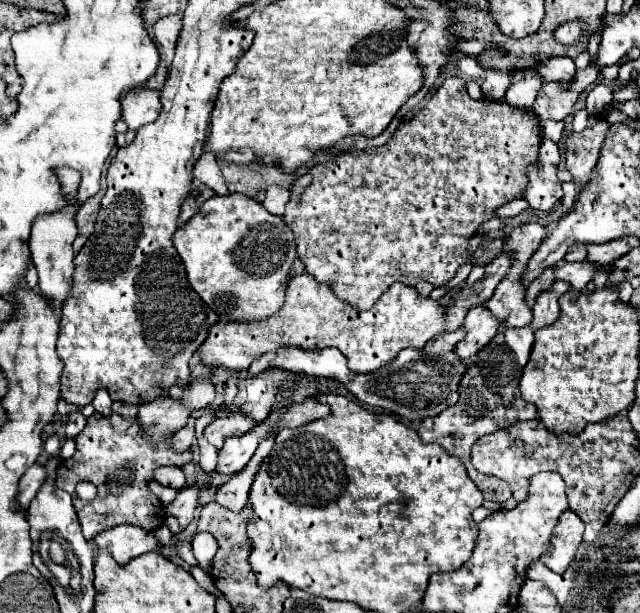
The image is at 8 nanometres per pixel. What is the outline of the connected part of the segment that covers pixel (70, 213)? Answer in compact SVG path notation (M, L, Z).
M60 167L60 169L56 169L56 177L60 181L64 197L68 199L68 207L56 211L56 213L44 213L44 215L36 217L36 221L32 223L30 253L32 253L32 261L34 261L38 277L40 277L40 281L38 281L40 291L58 309L64 303L64 299L70 295L70 289L72 289L72 275L74 275L72 243L78 235L78 227L76 227L76 211L78 211L76 189L80 185L80 173L76 173L76 169L70 169L70 167Z

